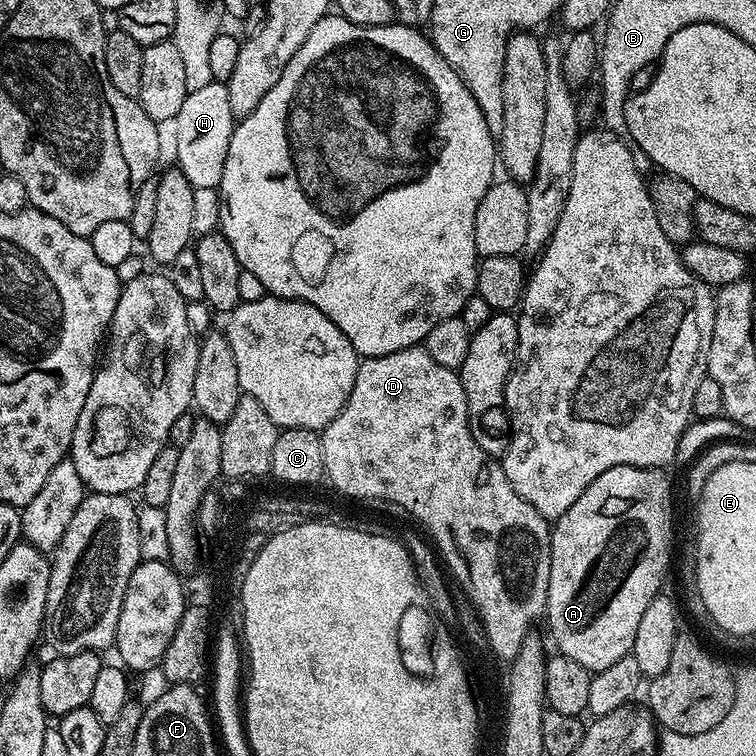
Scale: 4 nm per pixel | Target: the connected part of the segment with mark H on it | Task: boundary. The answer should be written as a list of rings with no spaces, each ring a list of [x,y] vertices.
[[[212,81],[199,90],[189,92],[186,101],[172,121],[176,136],[177,165],[197,191],[217,189],[225,170],[226,153],[236,125],[230,110],[230,96],[223,81]]]

